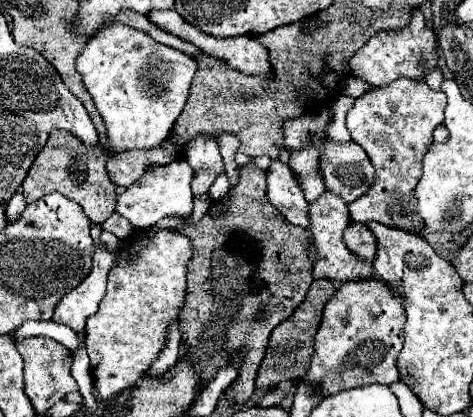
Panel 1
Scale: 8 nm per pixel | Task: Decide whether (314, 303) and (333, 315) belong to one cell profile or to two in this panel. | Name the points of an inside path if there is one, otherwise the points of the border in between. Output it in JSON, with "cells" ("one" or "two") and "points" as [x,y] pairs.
{"cells":"two","points":[[302,380],[308,367],[310,367],[310,361],[314,354],[314,337],[322,322],[324,307],[334,296],[334,293],[336,293],[337,287]]}

